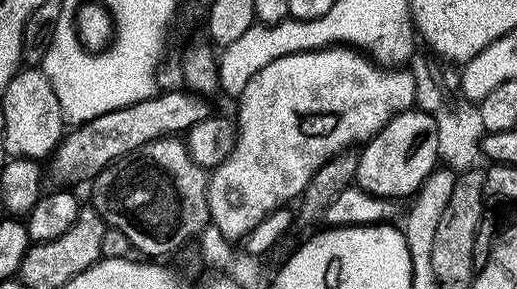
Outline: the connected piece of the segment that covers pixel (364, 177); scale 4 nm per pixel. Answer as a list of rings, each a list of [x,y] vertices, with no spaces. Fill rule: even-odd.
[[[412,107],[406,113],[399,113],[391,121],[385,123],[381,131],[377,131],[371,140],[358,150],[359,162],[355,172],[354,184],[364,193],[384,199],[400,199],[399,197],[414,198],[425,179],[440,164],[438,153],[438,123],[436,118],[418,107]]]

